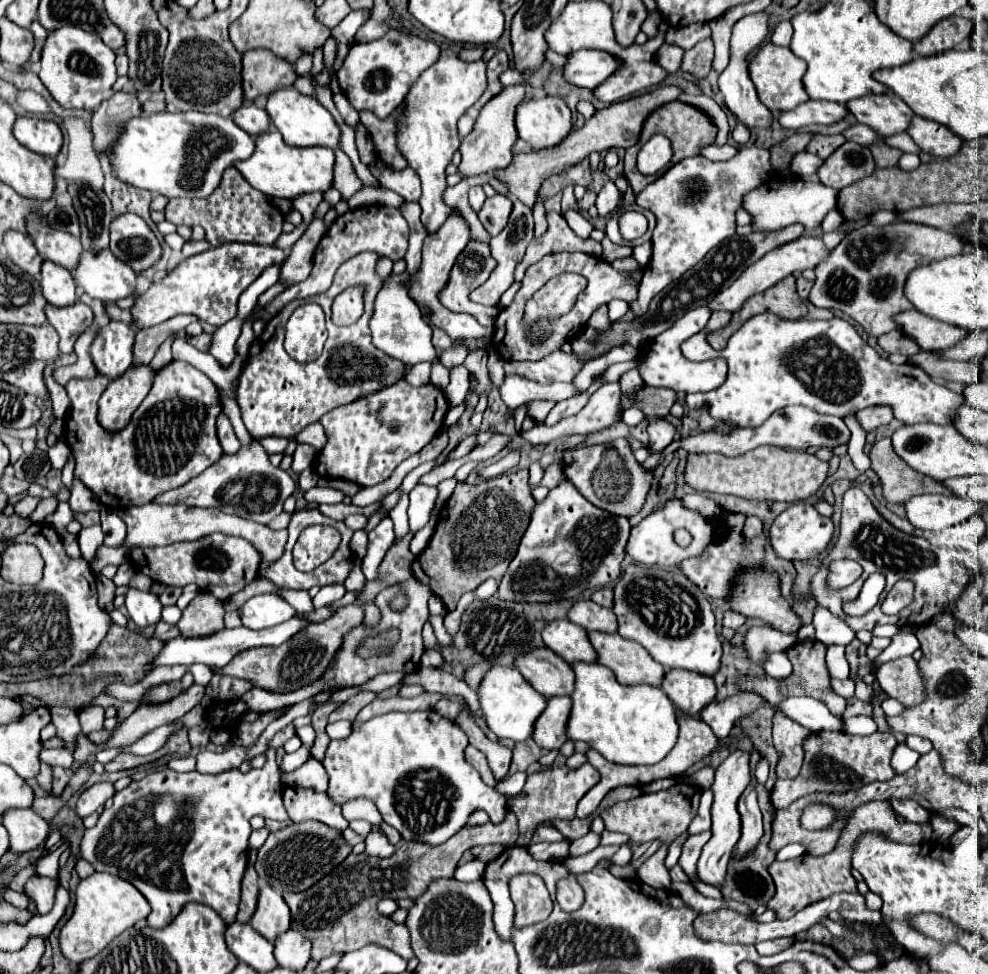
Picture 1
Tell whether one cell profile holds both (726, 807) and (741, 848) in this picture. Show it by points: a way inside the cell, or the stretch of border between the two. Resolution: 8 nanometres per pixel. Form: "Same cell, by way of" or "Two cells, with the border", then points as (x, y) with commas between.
Two cells, with the border (734, 856), (735, 847), (740, 839), (742, 829), (741, 816), (737, 807), (738, 800), (742, 792), (748, 787), (749, 781), (754, 780)

